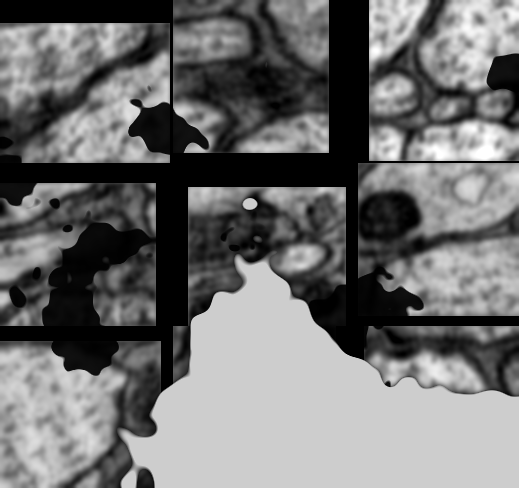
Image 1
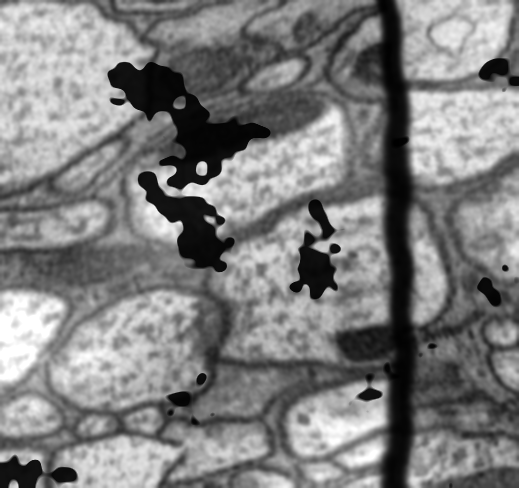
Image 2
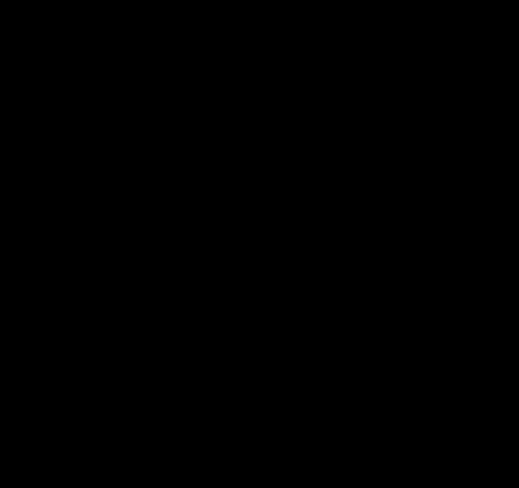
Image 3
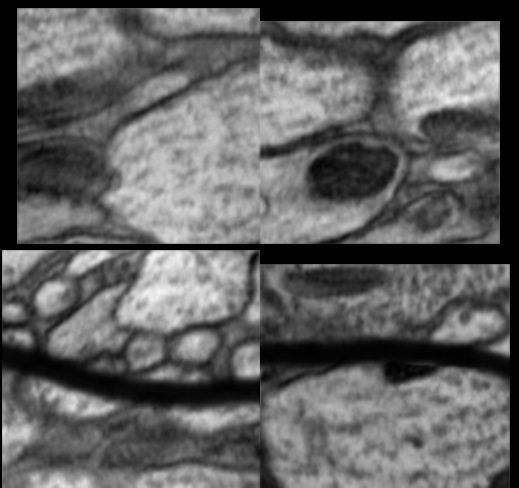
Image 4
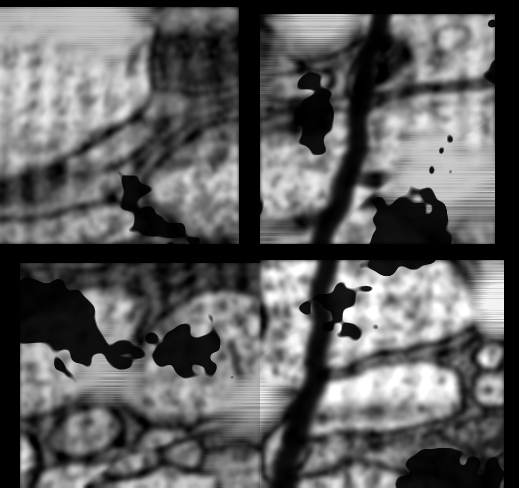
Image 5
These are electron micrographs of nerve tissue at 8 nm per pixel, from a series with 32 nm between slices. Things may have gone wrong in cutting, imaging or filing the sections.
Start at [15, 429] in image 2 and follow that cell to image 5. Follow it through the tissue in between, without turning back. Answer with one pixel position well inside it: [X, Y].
[81, 435]

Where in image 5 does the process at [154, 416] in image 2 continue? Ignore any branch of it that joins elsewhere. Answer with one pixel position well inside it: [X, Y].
[188, 454]

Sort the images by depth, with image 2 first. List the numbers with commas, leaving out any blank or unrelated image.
2, 1, 4, 5

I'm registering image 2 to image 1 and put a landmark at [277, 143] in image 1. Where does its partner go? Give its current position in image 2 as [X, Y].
[118, 326]

